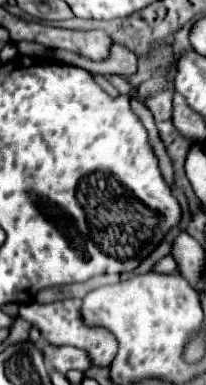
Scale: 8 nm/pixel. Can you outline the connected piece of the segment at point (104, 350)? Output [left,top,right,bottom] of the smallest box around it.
[20,298,118,366]

